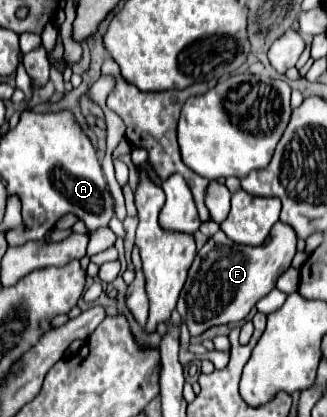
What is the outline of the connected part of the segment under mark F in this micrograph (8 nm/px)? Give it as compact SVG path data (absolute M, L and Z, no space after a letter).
M278 222L270 238L262 246L240 246L216 232L196 254L188 280L178 298L178 314L188 326L190 336L200 336L212 326L244 320L260 298L264 298L274 286L278 276L288 270L296 254L296 234L288 224Z

